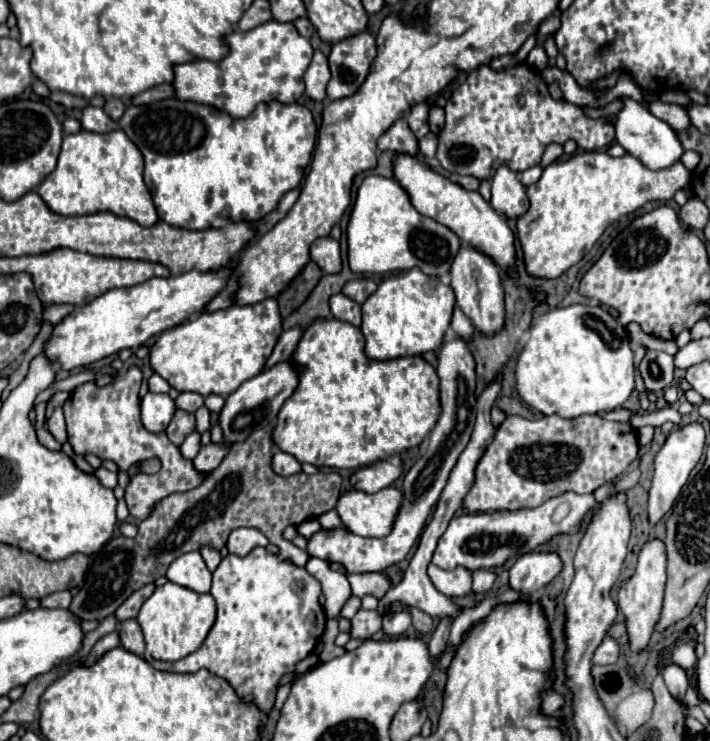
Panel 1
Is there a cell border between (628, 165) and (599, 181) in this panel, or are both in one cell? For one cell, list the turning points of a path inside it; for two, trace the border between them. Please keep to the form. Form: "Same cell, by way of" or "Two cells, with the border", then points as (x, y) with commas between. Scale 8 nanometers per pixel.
Same cell, by way of (616, 188)

